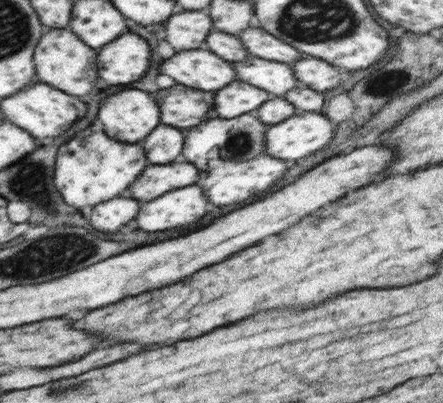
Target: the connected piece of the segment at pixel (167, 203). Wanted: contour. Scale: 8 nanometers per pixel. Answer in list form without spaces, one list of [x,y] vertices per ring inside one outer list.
[[[187,186],[181,190],[173,190],[163,194],[159,200],[151,200],[143,204],[143,214],[139,214],[139,228],[147,232],[161,232],[161,230],[171,230],[171,228],[193,228],[197,226],[207,214],[211,212],[207,196],[203,196],[203,190],[199,186]]]

